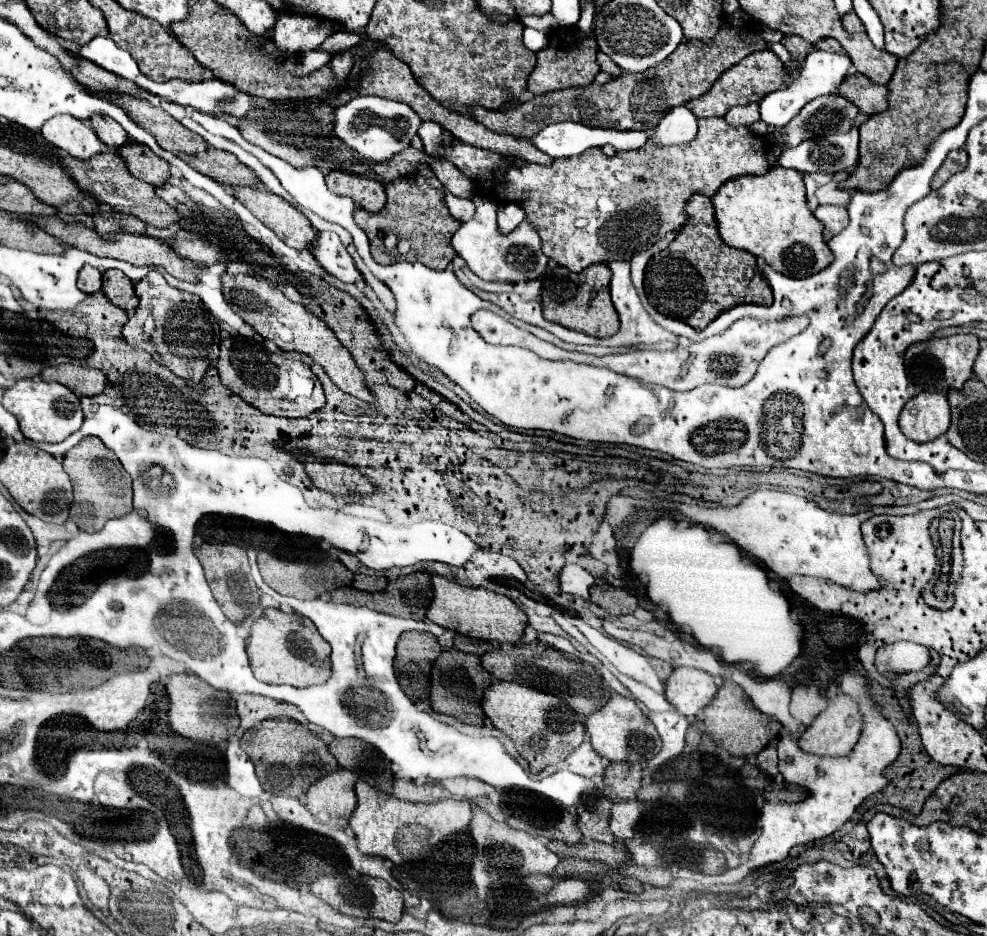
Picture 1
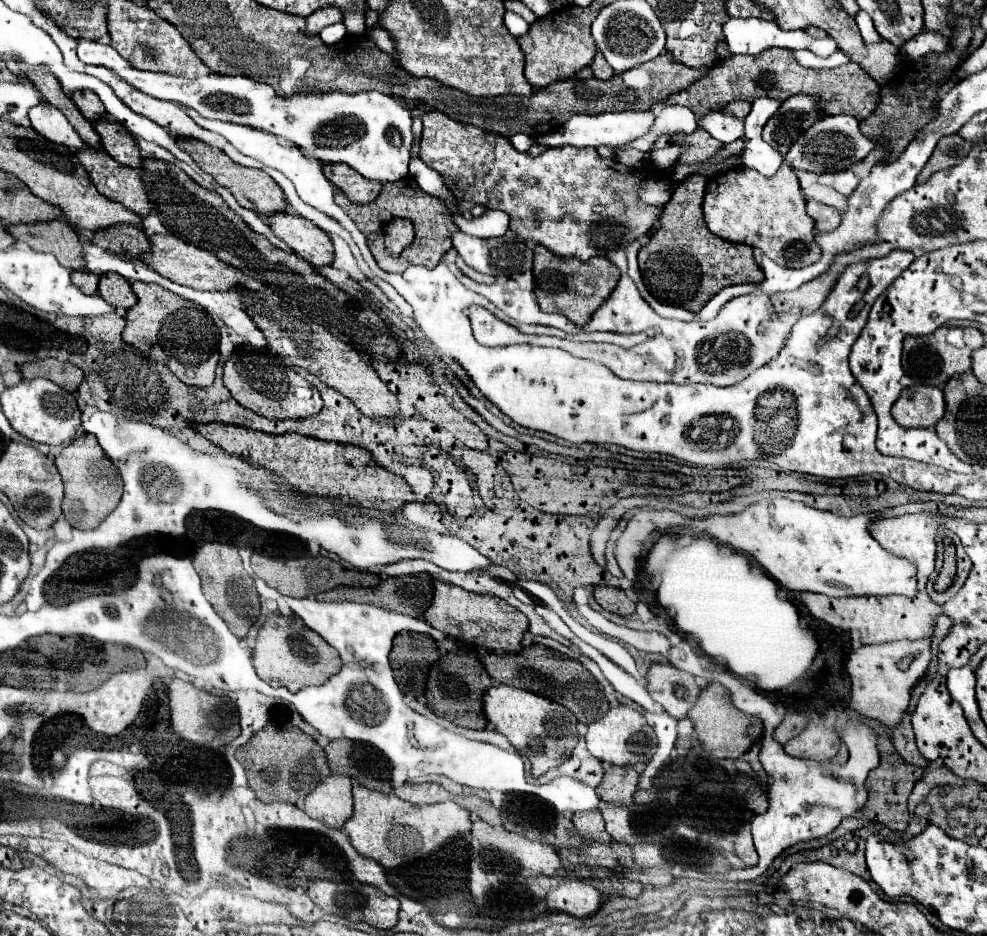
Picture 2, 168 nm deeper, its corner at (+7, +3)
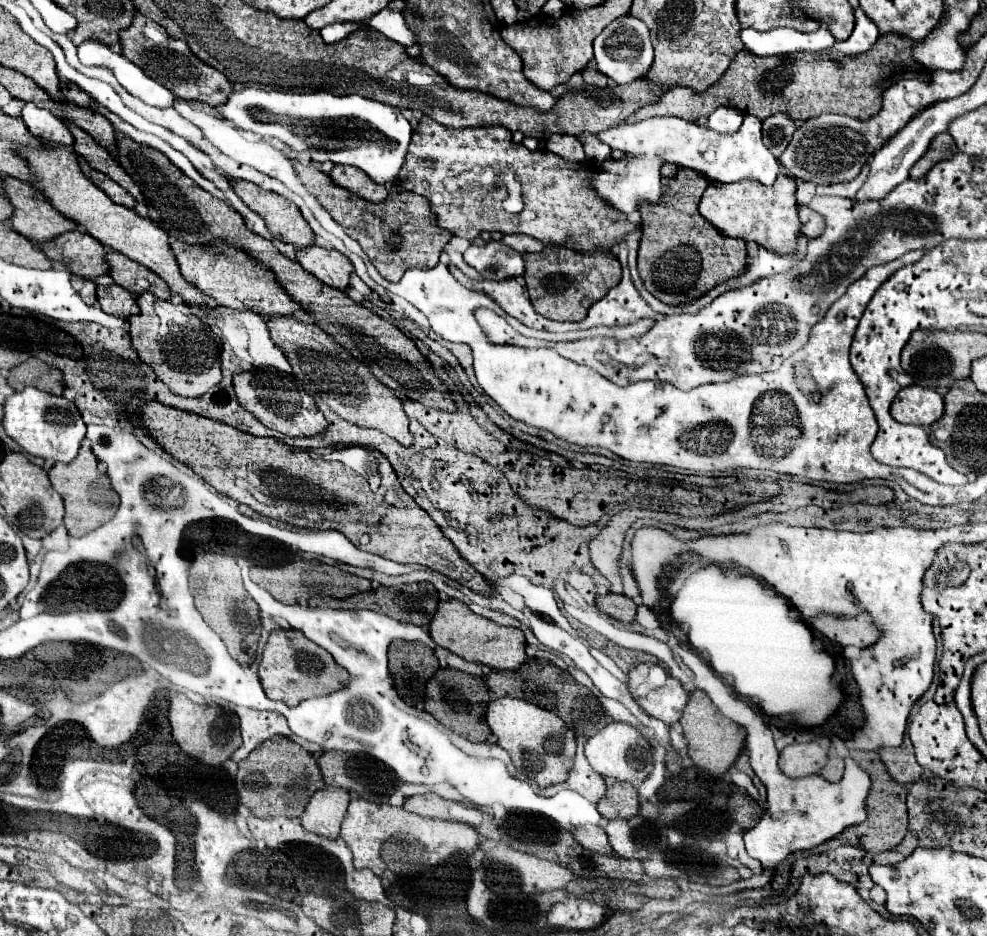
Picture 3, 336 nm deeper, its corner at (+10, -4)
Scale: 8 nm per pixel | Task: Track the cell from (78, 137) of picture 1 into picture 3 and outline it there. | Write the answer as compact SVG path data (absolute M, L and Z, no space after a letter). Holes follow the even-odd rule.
M28 102L22 110L22 120L28 126L28 130L48 142L56 142L62 146L72 146L74 138L70 134L70 130L64 126L64 122L60 118L56 118L54 114L50 114L48 110L38 108L36 104Z

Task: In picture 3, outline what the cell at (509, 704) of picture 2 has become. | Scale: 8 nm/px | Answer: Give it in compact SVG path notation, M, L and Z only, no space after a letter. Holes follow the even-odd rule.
M504 696L488 704L486 722L494 732L494 736L498 738L498 744L510 754L514 766L528 778L536 780L540 788L566 780L576 754L576 740L574 732L566 728L566 724L554 712L530 704L526 700ZM562 728L564 728L564 742L562 742Z

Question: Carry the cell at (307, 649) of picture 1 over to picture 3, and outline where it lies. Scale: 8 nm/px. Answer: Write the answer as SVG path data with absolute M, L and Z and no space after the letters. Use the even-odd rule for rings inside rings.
M274 630L268 636L266 648L262 652L262 662L258 668L262 688L270 700L282 700L288 706L314 696L324 696L344 688L348 672L338 666L324 648L308 640L300 630Z

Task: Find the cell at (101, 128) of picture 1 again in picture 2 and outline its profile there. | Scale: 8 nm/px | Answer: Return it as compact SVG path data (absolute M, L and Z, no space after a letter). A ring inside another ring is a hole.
M75 91L71 95L71 99L75 101L75 105L83 113L83 117L89 119L89 121L97 121L105 115L105 107L93 91Z

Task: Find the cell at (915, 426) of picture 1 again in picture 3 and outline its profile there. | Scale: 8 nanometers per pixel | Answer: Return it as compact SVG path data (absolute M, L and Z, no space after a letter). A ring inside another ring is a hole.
M908 386L898 392L892 402L892 416L900 424L930 426L944 414L944 400L936 390Z

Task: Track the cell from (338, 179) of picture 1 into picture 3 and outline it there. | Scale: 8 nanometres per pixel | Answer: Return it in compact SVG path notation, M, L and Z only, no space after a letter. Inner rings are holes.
M334 166L330 172L330 178L338 186L354 192L356 196L360 196L368 202L382 202L388 196L386 188L372 182L364 172L360 172L358 168L352 168L352 166Z

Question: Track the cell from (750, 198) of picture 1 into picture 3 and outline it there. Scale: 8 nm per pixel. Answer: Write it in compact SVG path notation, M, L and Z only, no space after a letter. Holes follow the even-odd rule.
M780 174L770 188L756 180L742 180L734 184L710 182L700 200L700 214L724 236L754 242L774 254L794 256L798 236L802 234L802 222L798 220L798 204L794 194L796 182L786 174Z

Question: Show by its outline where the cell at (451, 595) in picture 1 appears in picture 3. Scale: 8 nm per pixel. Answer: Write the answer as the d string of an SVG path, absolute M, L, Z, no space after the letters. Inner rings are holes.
M444 600L438 604L438 610L430 622L430 636L432 640L450 650L452 654L462 656L470 662L482 662L496 670L518 670L520 664L526 660L524 654L524 632L512 626L500 626L484 616L474 614L464 602L460 600Z

